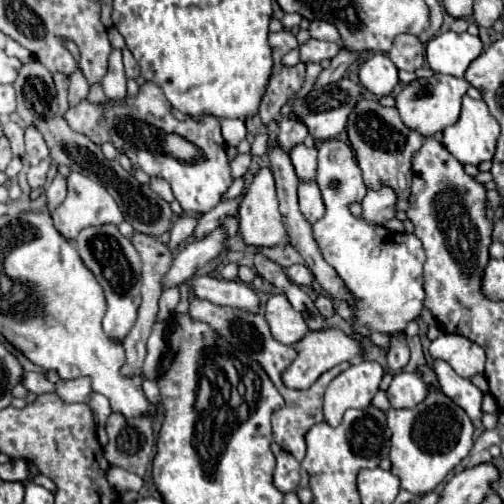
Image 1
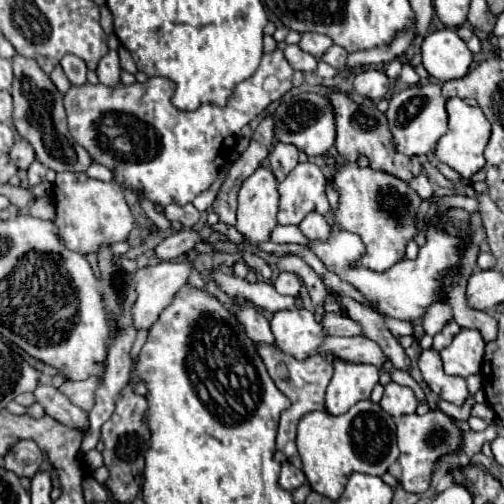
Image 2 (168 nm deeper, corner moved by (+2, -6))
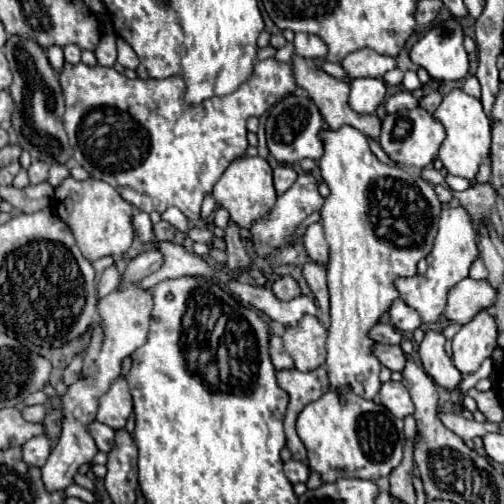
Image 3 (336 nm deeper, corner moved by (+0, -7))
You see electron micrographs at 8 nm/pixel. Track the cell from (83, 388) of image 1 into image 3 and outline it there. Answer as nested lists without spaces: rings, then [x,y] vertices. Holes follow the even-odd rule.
[[[121,282],[117,290],[99,300],[99,316],[103,320],[103,328],[95,328],[91,336],[91,344],[83,358],[83,374],[81,382],[75,382],[61,396],[63,404],[63,432],[61,440],[51,452],[49,460],[41,468],[41,480],[47,492],[57,492],[73,484],[73,476],[79,466],[89,464],[97,454],[97,446],[87,432],[87,422],[95,420],[97,414],[97,398],[107,392],[111,382],[121,374],[121,362],[125,356],[133,354],[135,348],[147,340],[149,314],[153,308],[153,290],[141,288],[139,282]]]

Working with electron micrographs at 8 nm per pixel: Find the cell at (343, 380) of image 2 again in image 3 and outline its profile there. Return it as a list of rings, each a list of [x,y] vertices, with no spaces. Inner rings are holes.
[[[343,126],[337,132],[327,128],[323,134],[323,144],[325,154],[319,160],[319,168],[323,180],[331,188],[331,194],[325,198],[321,208],[321,224],[329,242],[327,286],[331,298],[331,326],[327,338],[327,372],[331,388],[339,394],[341,402],[345,402],[345,394],[349,390],[365,400],[373,400],[381,388],[381,364],[371,354],[373,340],[367,338],[367,332],[379,322],[381,314],[385,314],[391,302],[397,298],[393,280],[397,276],[415,276],[417,262],[431,252],[441,214],[441,202],[437,200],[433,186],[419,174],[407,172],[407,168],[401,166],[381,164],[371,152],[369,140],[351,126]]]

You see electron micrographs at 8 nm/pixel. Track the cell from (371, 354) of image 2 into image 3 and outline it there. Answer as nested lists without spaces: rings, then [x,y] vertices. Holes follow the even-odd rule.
[[[373,344],[373,354],[377,356],[377,360],[387,366],[389,370],[403,370],[405,366],[405,354],[399,346],[389,346],[389,344]]]

